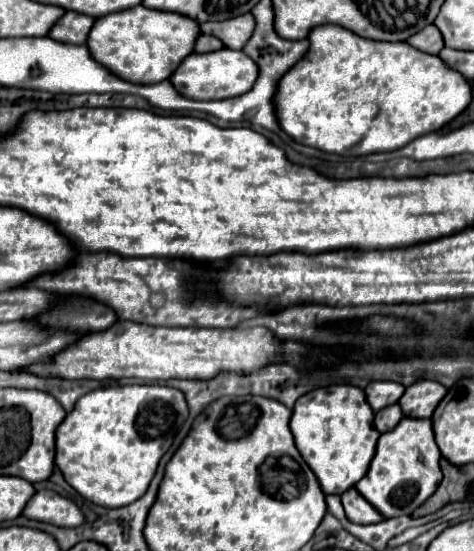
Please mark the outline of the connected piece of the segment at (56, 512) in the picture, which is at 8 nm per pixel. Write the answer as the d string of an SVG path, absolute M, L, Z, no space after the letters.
M37 491L35 497L27 503L23 515L27 519L51 523L57 527L81 527L87 523L81 509L55 491Z

